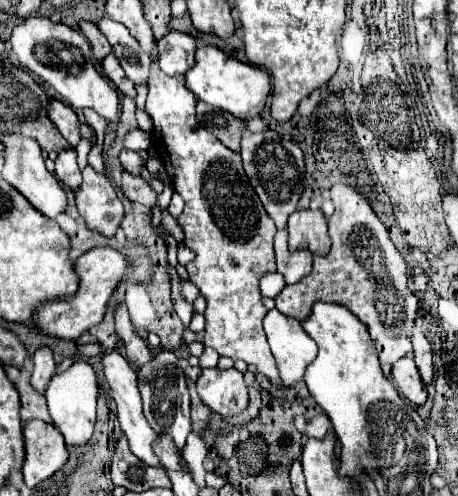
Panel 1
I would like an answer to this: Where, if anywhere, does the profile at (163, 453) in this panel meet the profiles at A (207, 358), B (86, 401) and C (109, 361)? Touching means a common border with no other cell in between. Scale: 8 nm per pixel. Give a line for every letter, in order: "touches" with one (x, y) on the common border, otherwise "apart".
A: apart
B: apart
C: touches (156, 453)

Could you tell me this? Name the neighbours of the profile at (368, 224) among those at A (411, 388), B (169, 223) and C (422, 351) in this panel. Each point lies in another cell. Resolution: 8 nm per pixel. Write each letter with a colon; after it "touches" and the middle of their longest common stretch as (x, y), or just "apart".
A: touches (401, 358)
B: apart
C: touches (411, 341)

